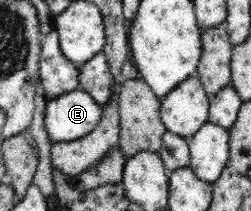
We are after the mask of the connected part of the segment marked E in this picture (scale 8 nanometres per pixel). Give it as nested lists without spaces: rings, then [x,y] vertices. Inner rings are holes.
[[[74,90],[47,100],[45,129],[54,141],[67,142],[83,138],[99,123],[106,111],[88,92]]]

